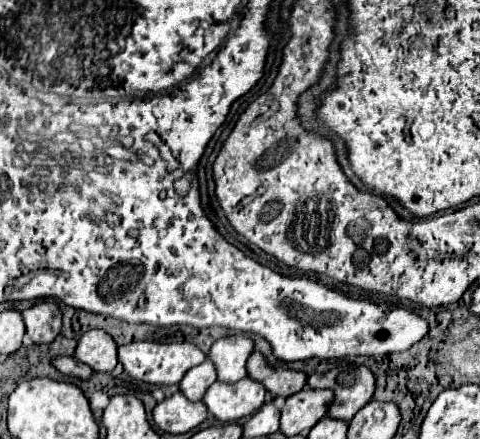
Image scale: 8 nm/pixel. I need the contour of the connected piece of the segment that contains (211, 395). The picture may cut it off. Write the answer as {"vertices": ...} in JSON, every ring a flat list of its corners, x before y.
{"vertices":[[249,377,231,385,215,381,207,389,203,403,219,421,237,421,249,417,265,403,265,387]]}

